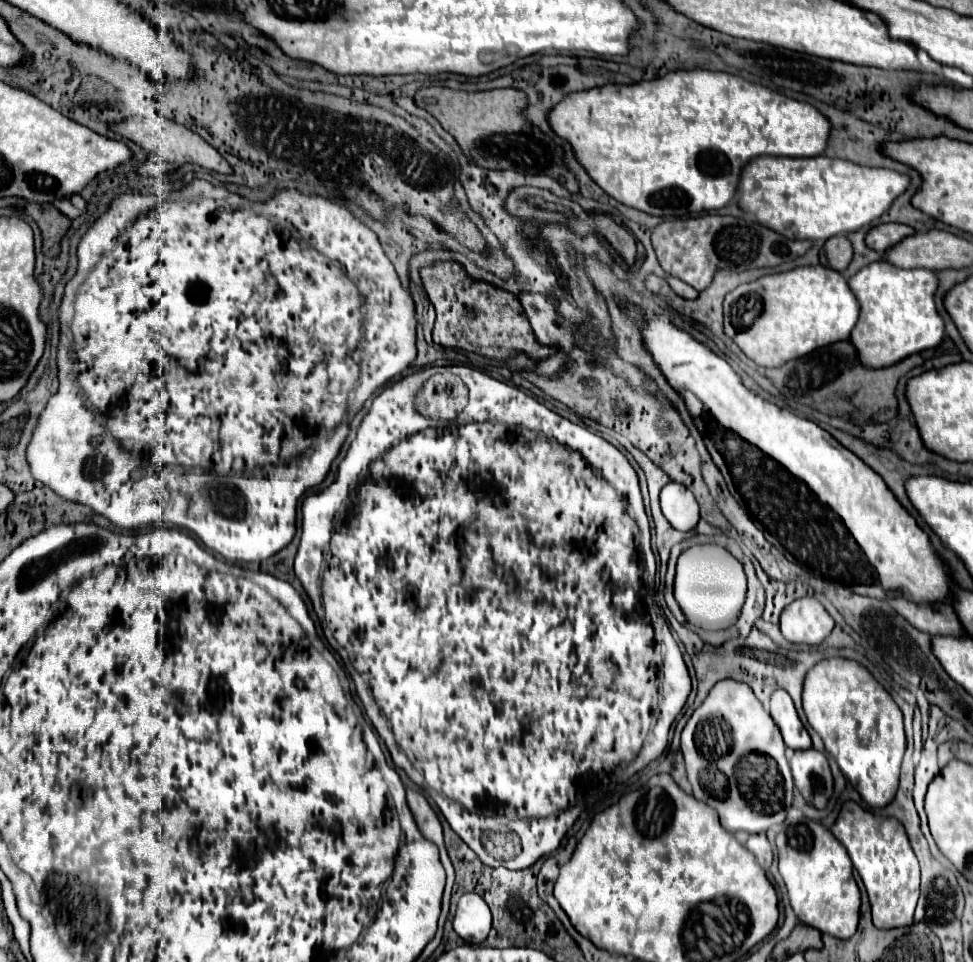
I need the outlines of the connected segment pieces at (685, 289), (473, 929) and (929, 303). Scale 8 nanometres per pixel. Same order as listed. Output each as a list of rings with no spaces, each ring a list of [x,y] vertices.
[[[666,276],[666,282],[668,282],[668,286],[678,294],[678,296],[682,296],[682,298],[686,298],[686,300],[692,300],[698,292],[692,288],[692,286],[688,286],[688,284],[682,284],[678,278],[674,278],[674,276]]]
[[[464,894],[458,900],[454,916],[454,932],[470,944],[482,944],[492,926],[492,914],[478,894]]]
[[[872,262],[848,282],[860,304],[860,318],[850,334],[850,342],[854,342],[858,358],[862,358],[862,366],[870,370],[886,368],[942,342],[944,322],[934,304],[934,290],[938,286],[934,272],[924,268],[902,270],[886,262]]]

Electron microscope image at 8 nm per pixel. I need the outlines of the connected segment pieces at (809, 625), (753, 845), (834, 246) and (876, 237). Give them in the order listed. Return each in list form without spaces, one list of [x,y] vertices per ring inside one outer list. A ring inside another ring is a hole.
[[[798,598],[790,602],[780,616],[784,638],[804,644],[820,644],[834,628],[832,616],[816,598]]]
[[[752,834],[746,842],[746,848],[756,856],[758,864],[768,872],[768,868],[772,864],[772,846],[770,846],[766,834]]]
[[[846,236],[828,238],[824,242],[822,250],[824,250],[824,264],[830,266],[832,270],[842,272],[850,264],[850,260],[852,260],[852,246],[850,246]]]
[[[890,222],[890,224],[878,224],[878,226],[874,226],[866,234],[864,242],[866,242],[868,248],[872,248],[872,250],[882,254],[890,246],[898,244],[902,238],[906,238],[910,234],[914,234],[914,230],[910,226],[906,226],[906,224],[894,224],[894,222]]]

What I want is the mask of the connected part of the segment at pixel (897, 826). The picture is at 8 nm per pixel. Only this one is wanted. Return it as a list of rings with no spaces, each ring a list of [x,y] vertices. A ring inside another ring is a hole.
[[[848,800],[842,804],[832,834],[844,844],[854,868],[864,880],[872,904],[874,926],[884,930],[910,926],[914,922],[914,908],[920,894],[920,868],[904,826],[892,816],[876,816]]]

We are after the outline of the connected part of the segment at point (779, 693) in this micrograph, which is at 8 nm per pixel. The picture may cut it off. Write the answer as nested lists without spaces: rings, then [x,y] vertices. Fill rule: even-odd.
[[[780,688],[770,696],[770,714],[772,714],[774,722],[780,726],[788,748],[806,750],[812,746],[810,736],[808,736],[806,728],[802,726],[798,714],[796,714],[794,702],[786,690]]]

